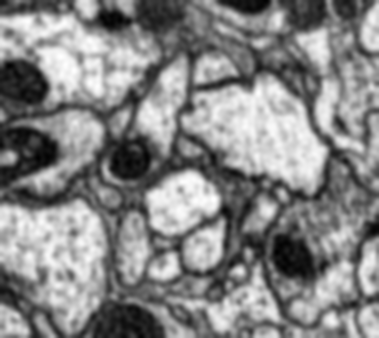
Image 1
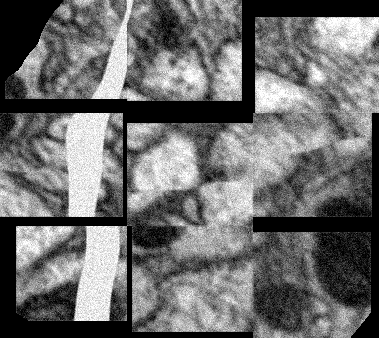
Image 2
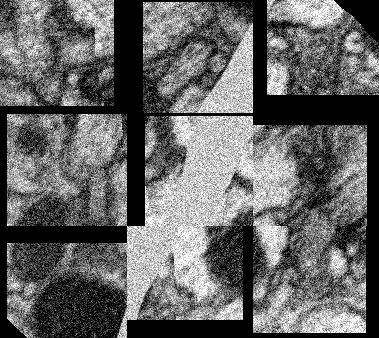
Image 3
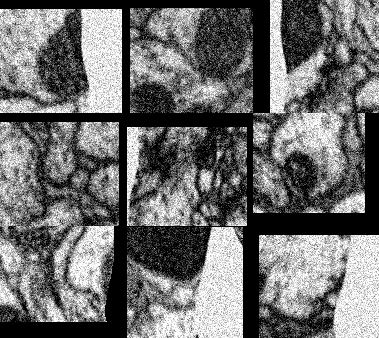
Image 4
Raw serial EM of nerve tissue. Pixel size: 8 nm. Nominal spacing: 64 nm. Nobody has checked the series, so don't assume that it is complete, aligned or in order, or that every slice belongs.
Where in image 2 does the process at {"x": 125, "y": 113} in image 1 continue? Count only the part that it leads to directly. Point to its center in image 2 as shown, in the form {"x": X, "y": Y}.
{"x": 163, "y": 264}

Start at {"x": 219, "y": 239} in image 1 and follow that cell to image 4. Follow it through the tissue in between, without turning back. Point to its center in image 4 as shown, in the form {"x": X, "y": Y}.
{"x": 109, "y": 183}

